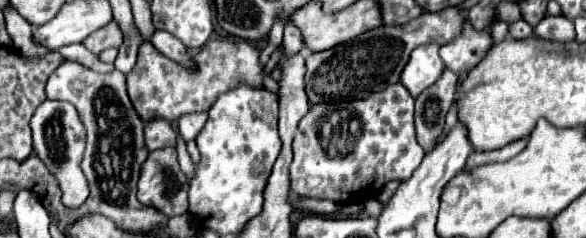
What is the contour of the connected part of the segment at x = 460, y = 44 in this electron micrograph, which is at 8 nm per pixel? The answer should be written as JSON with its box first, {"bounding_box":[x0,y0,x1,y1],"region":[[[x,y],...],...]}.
{"bounding_box":[440,19,494,73],"region":[[[466,19],[466,27],[462,27],[462,35],[458,39],[452,39],[450,43],[440,47],[440,57],[448,69],[454,73],[458,71],[470,71],[474,69],[482,57],[492,49],[494,41],[490,35],[490,25],[486,25],[482,31],[474,29],[470,19]]]}

